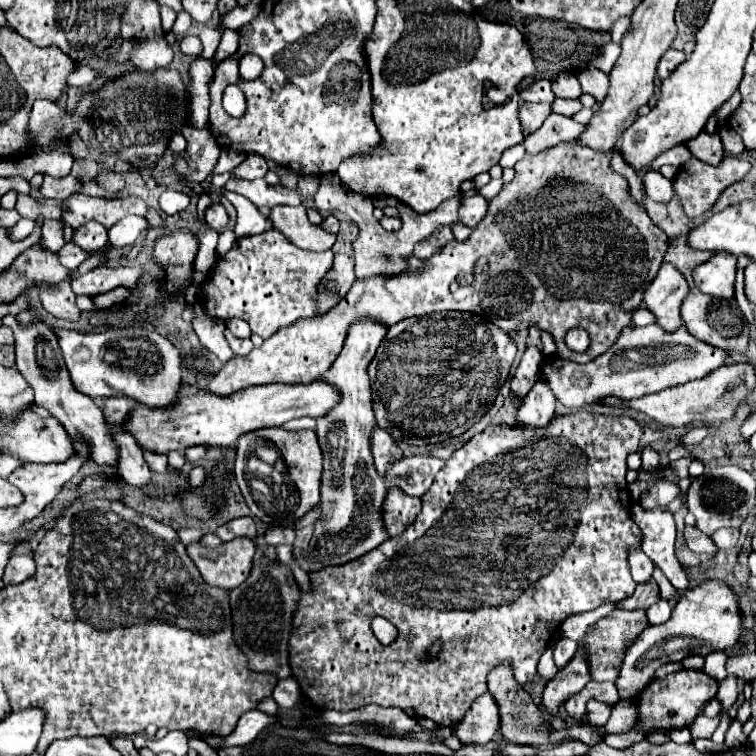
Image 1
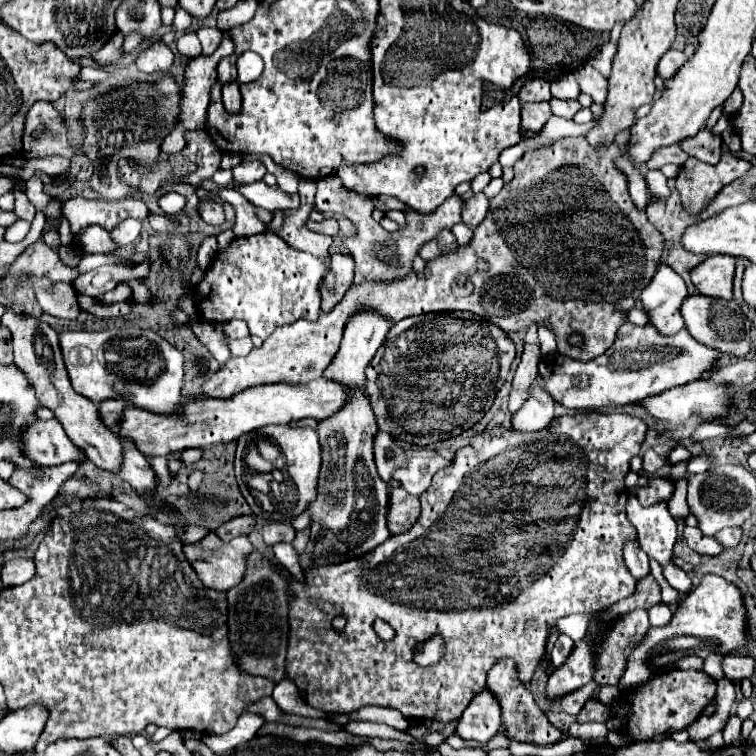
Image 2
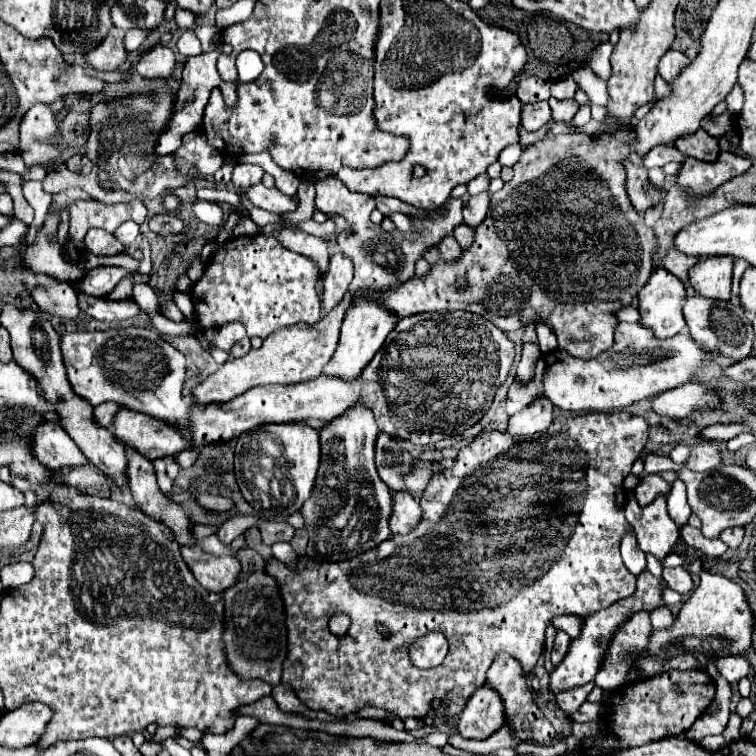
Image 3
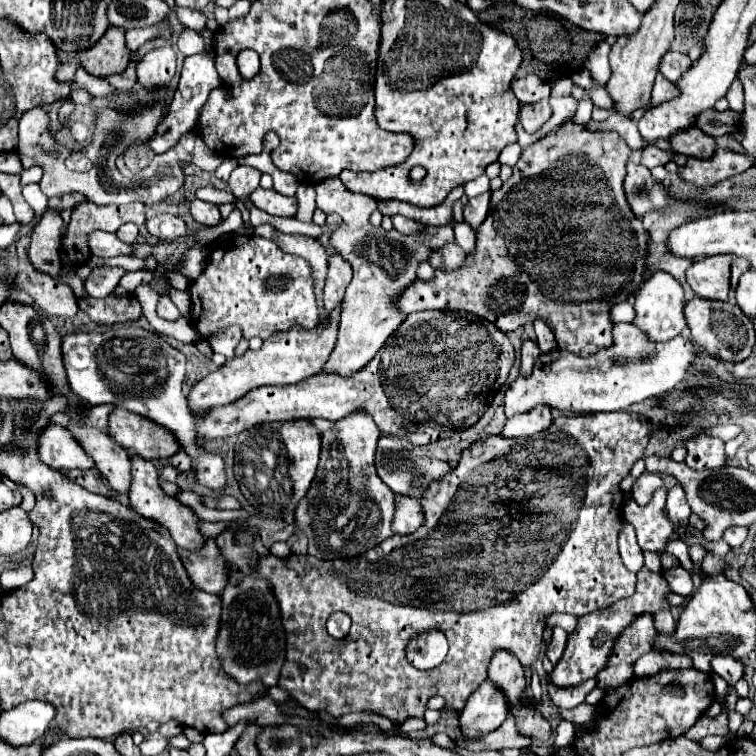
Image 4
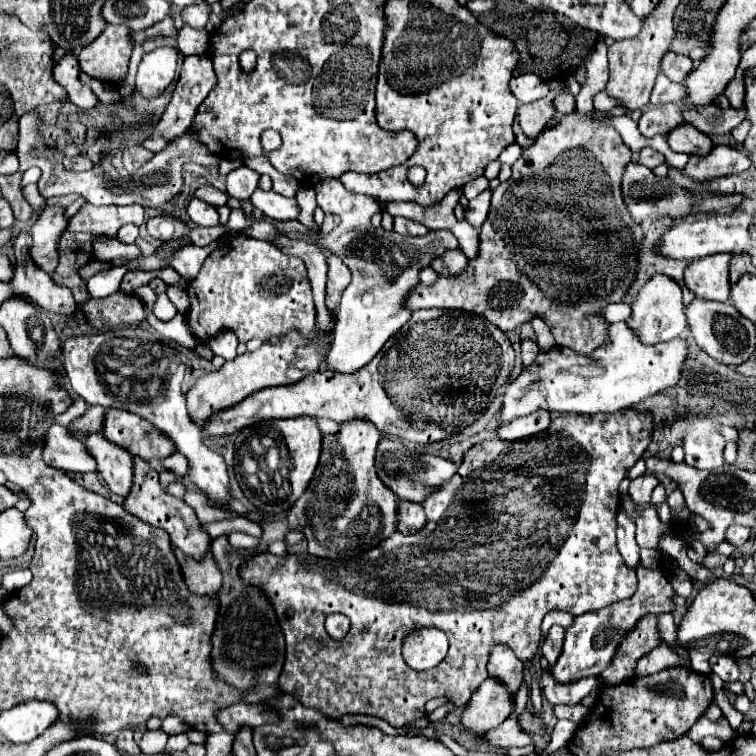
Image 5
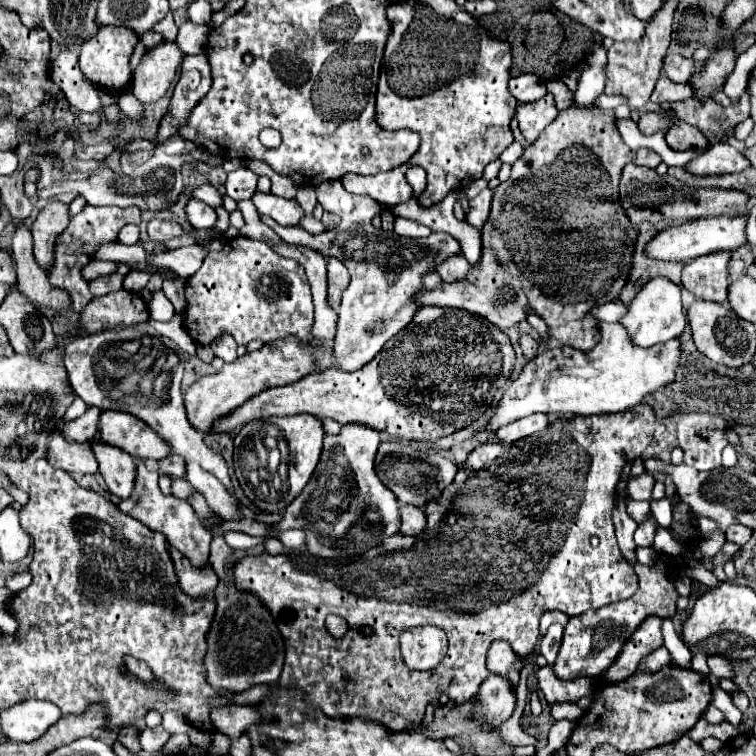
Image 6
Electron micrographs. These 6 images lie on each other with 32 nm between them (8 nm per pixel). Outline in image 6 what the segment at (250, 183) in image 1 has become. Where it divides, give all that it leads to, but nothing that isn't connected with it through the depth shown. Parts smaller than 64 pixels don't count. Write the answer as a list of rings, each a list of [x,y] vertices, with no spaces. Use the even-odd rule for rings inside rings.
[[[254,192],[252,202],[260,214],[270,216],[272,220],[276,220],[282,226],[296,226],[296,224],[300,224],[300,218],[304,216],[302,208],[298,206],[298,202],[294,198],[292,200],[280,198],[272,192],[268,192],[268,194]]]

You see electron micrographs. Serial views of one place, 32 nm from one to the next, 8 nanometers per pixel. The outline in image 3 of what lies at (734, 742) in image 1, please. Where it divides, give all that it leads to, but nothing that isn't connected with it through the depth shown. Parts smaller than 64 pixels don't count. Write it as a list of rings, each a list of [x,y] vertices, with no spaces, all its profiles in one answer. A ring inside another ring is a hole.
[[[730,714],[730,722],[728,722],[728,726],[726,726],[724,734],[722,734],[726,744],[730,744],[730,742],[740,738],[740,724],[742,724],[742,718],[738,714]]]

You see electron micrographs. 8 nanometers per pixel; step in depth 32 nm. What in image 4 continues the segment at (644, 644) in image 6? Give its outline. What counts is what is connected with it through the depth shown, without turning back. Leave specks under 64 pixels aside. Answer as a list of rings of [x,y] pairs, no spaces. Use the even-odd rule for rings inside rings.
[[[640,614],[632,624],[616,638],[608,664],[598,672],[596,684],[604,690],[618,688],[634,676],[634,662],[652,650],[656,638],[656,628],[652,616]]]

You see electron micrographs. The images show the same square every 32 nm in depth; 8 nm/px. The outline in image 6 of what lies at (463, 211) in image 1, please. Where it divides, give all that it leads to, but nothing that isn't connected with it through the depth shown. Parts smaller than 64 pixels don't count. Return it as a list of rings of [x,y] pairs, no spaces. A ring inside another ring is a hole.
[[[486,188],[482,190],[474,200],[470,200],[470,210],[466,214],[466,220],[468,224],[472,224],[474,228],[482,228],[484,222],[488,220],[488,214],[490,214],[490,202],[492,202],[492,190]]]

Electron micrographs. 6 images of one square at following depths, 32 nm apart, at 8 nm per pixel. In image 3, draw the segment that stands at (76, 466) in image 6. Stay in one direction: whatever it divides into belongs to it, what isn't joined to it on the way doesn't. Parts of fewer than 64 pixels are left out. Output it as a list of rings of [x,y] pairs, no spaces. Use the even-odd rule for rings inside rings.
[[[42,422],[36,428],[46,428],[34,436],[32,432],[32,454],[46,468],[62,468],[62,466],[84,466],[88,458],[82,456],[80,448],[72,444],[72,438],[60,428],[58,422]]]

